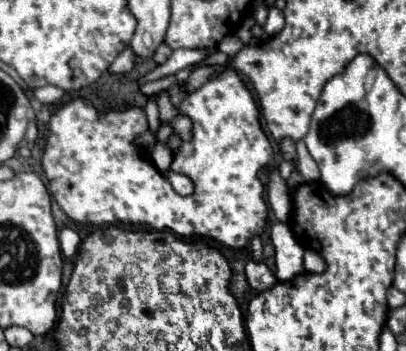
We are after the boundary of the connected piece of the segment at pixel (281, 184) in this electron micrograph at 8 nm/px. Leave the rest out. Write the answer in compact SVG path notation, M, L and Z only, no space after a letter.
M271 171L271 181L267 185L267 195L269 195L269 205L279 221L289 221L291 217L291 197L287 183L279 177L279 171Z

